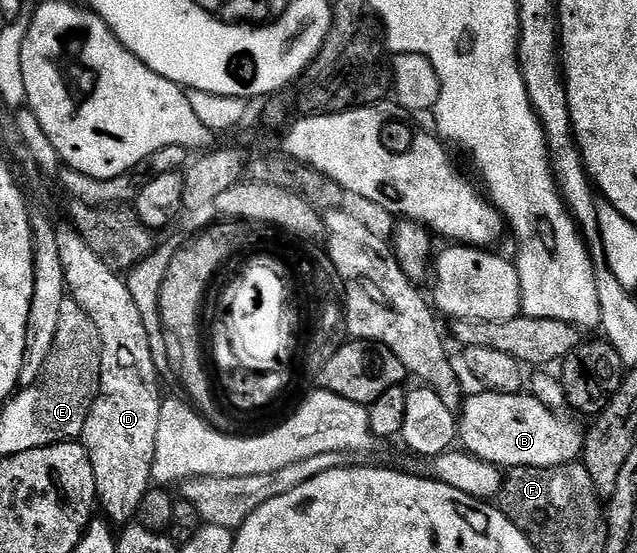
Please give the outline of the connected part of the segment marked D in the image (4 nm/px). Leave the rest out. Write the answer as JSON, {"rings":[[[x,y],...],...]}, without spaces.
{"rings":[[[70,225],[58,227],[57,252],[61,252],[61,268],[65,272],[69,297],[81,304],[85,312],[89,312],[89,320],[97,324],[97,332],[101,336],[99,395],[89,412],[89,420],[85,420],[81,441],[93,464],[97,502],[101,510],[107,513],[106,521],[127,524],[138,515],[141,496],[145,496],[145,492],[153,486],[151,469],[157,448],[157,420],[161,420],[161,404],[164,400],[164,395],[159,394],[161,376],[155,370],[153,352],[149,352],[149,336],[145,336],[145,323],[141,320],[141,312],[137,312],[137,304],[133,304],[133,296],[129,296],[126,281],[111,270]]]}

